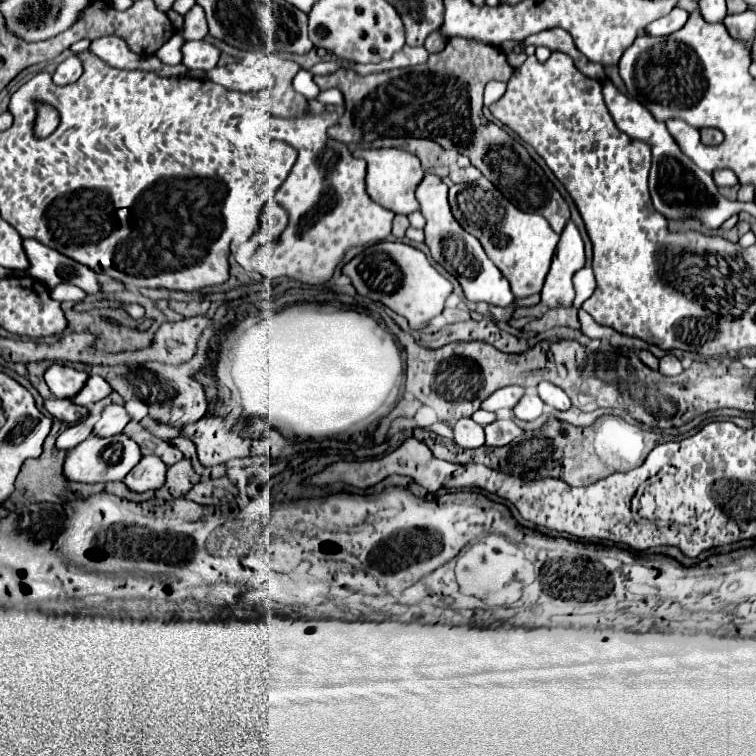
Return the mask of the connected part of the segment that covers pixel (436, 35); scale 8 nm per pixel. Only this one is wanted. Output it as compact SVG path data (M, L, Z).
M438 30L432 32L432 34L426 38L426 42L424 42L424 48L426 48L430 54L444 50L445 46L446 39Z

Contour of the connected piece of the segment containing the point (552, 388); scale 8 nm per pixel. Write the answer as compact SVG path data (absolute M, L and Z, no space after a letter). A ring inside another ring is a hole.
M540 382L538 384L538 396L542 398L544 404L548 404L550 408L556 408L556 410L568 410L572 406L566 392L552 382Z

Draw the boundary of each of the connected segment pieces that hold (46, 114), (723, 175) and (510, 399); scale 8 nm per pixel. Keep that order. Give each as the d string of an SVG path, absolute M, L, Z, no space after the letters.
M39 103L37 106L37 117L34 123L34 133L38 138L46 138L56 130L60 124L60 116L56 114L56 109L50 104Z
M716 170L712 174L712 178L714 178L714 182L718 186L734 186L734 184L738 184L738 178L736 178L736 174L732 170Z
M506 386L506 388L500 388L496 390L492 396L488 396L480 408L482 410L488 410L488 412L498 412L500 408L514 408L516 402L524 396L524 388L520 386Z

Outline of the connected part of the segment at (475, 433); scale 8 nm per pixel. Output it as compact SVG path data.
M462 418L454 424L454 442L462 448L484 446L484 428L480 428L472 418Z

